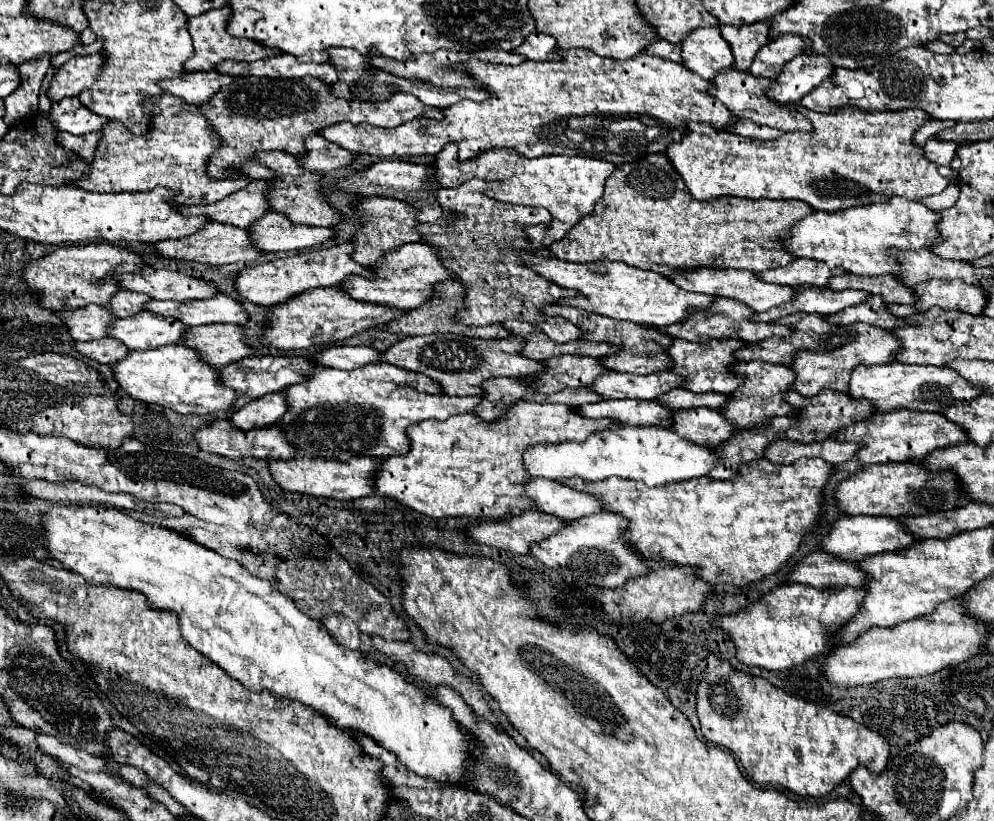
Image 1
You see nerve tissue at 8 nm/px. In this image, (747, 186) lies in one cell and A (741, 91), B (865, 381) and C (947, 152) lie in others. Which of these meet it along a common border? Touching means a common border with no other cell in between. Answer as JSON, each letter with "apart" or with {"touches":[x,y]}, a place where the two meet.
{"A":{"touches":[804,117]},"B":"apart","C":{"touches":[927,159]}}

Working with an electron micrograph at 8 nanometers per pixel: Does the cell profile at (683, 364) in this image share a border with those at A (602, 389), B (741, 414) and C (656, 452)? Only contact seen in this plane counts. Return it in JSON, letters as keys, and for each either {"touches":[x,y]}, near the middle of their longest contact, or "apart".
{"A":{"touches":[677,376]},"B":{"touches":[736,375]},"C":"apart"}

